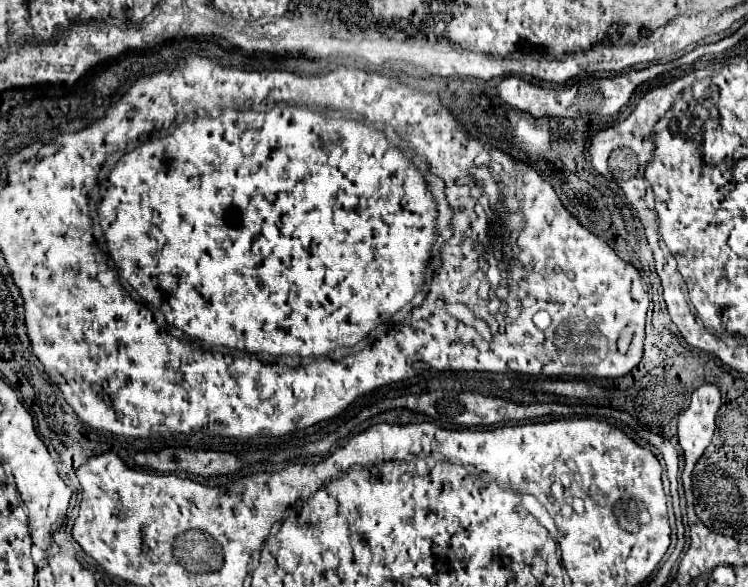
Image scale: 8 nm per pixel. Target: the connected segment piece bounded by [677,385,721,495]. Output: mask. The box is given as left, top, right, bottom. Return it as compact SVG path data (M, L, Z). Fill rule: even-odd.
M701 385L695 389L687 411L679 419L679 445L685 453L685 469L683 469L683 489L685 495L691 493L691 471L697 459L703 455L707 445L711 443L715 431L715 415L721 407L721 391L715 385Z

